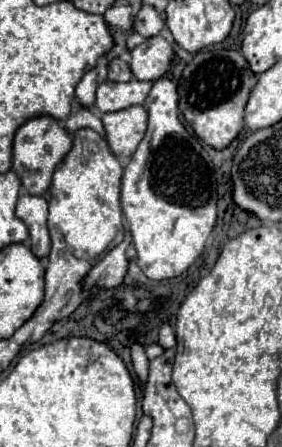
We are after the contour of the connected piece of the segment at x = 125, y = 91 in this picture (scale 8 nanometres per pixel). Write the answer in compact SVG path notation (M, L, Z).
M132 78L130 82L102 82L96 90L96 102L94 106L106 114L106 112L116 112L124 110L134 104L144 104L148 98L148 92L152 88L152 82L140 82Z

